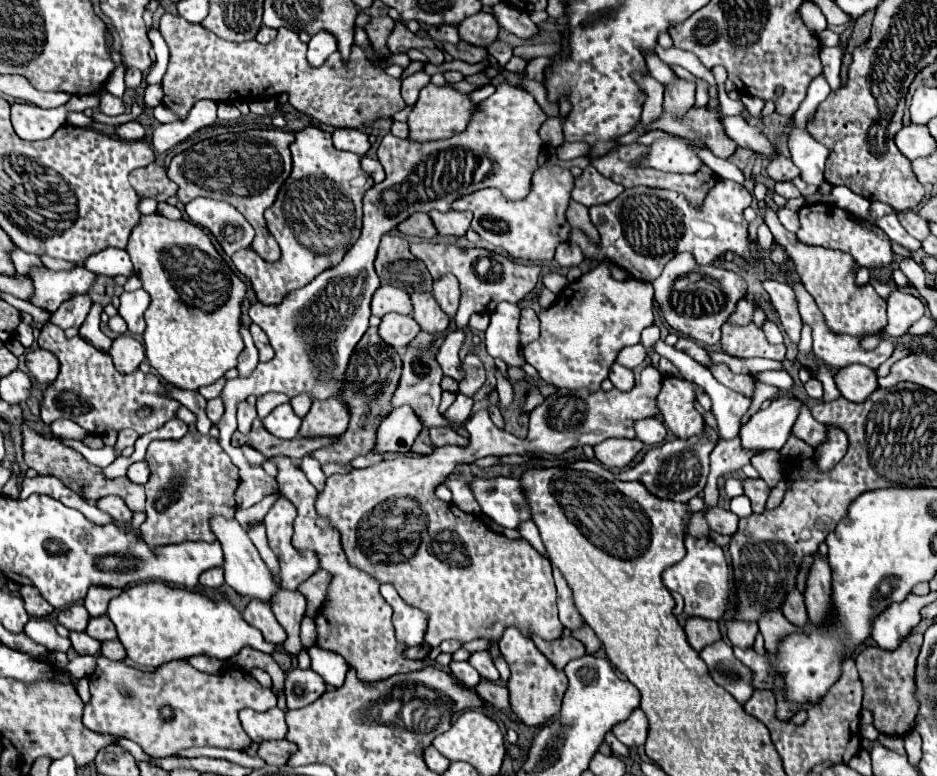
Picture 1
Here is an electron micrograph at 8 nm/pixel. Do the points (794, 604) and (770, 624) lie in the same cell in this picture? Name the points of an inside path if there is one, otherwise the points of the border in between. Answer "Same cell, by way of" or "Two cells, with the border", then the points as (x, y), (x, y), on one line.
Two cells, with the border (781, 609), (788, 622), (791, 622), (792, 624), (794, 624), (794, 626), (801, 627)

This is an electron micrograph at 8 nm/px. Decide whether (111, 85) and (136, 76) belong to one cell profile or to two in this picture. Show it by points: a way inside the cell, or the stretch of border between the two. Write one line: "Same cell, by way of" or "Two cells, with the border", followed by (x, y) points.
Two cells, with the border (128, 67), (128, 70), (124, 78), (128, 92)

